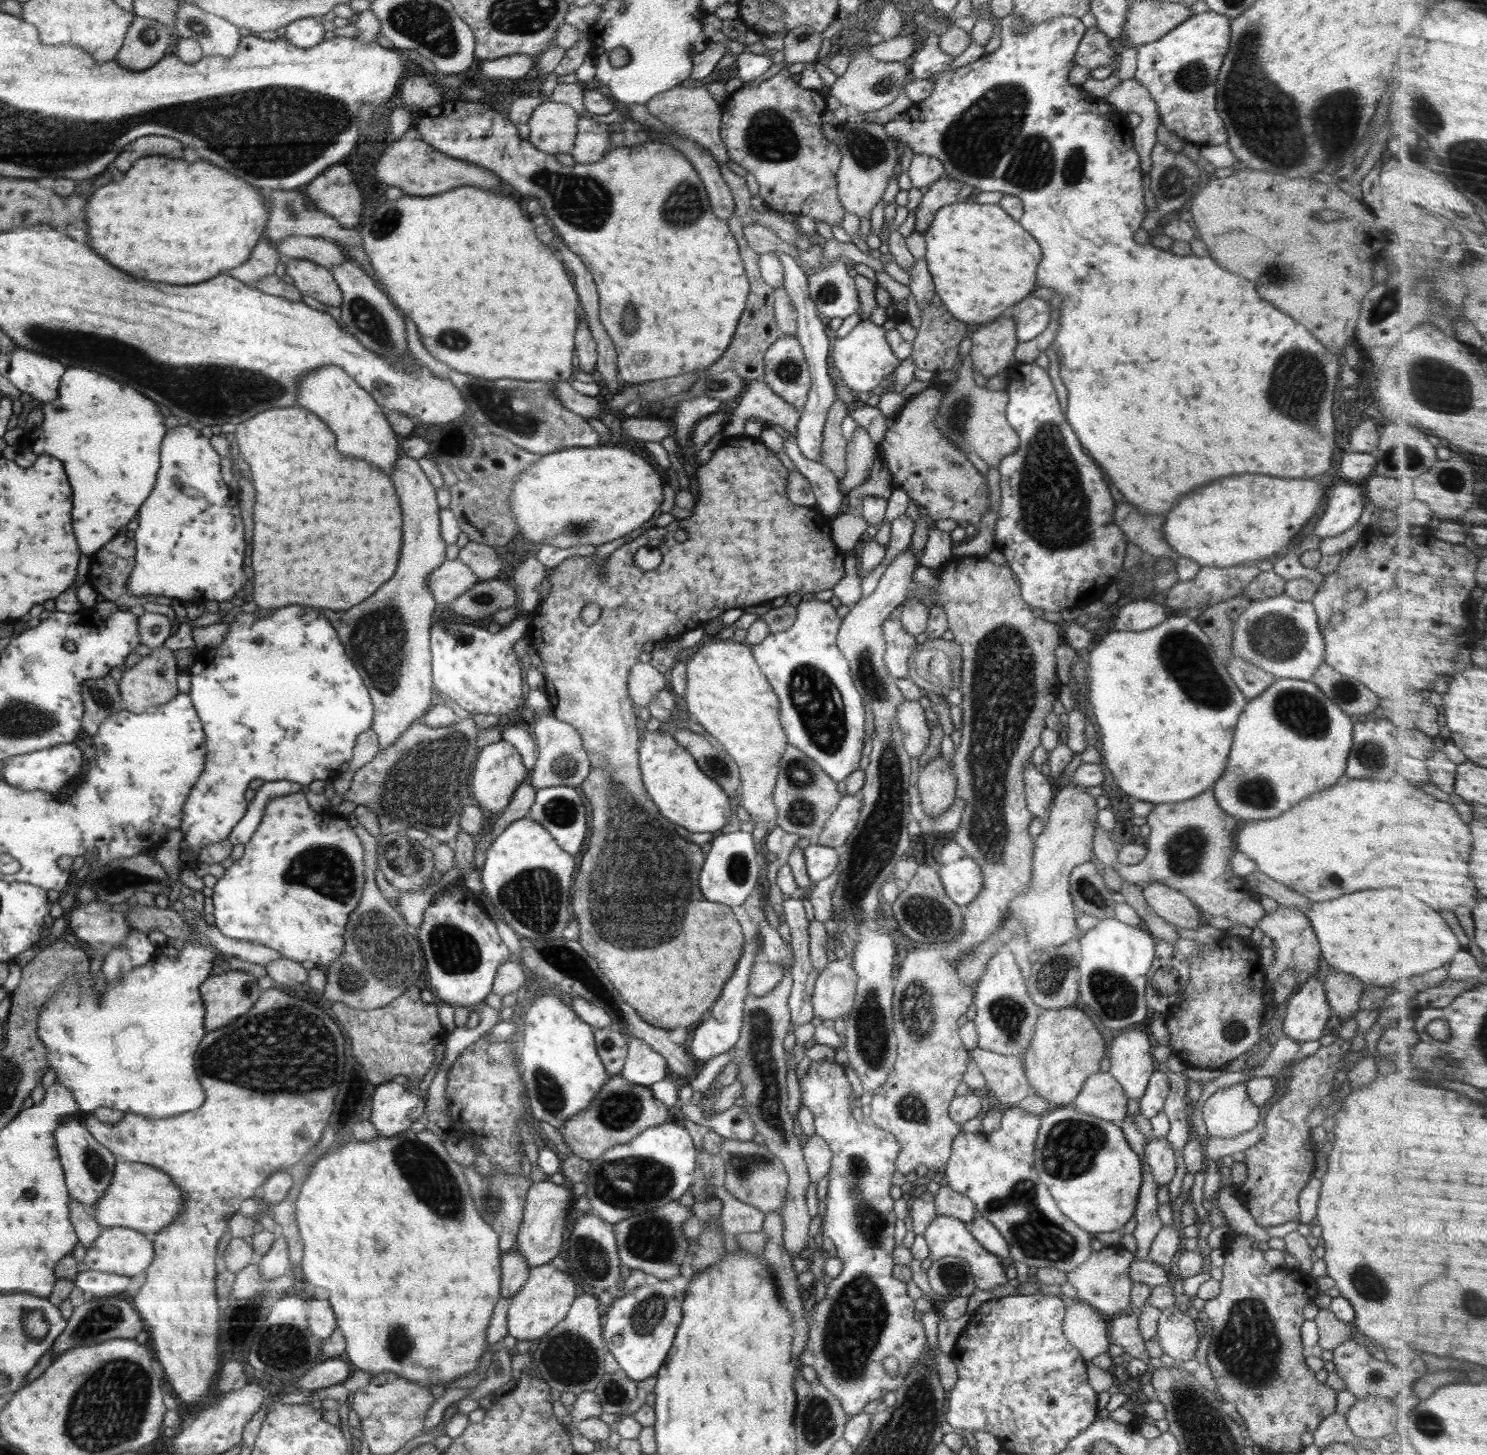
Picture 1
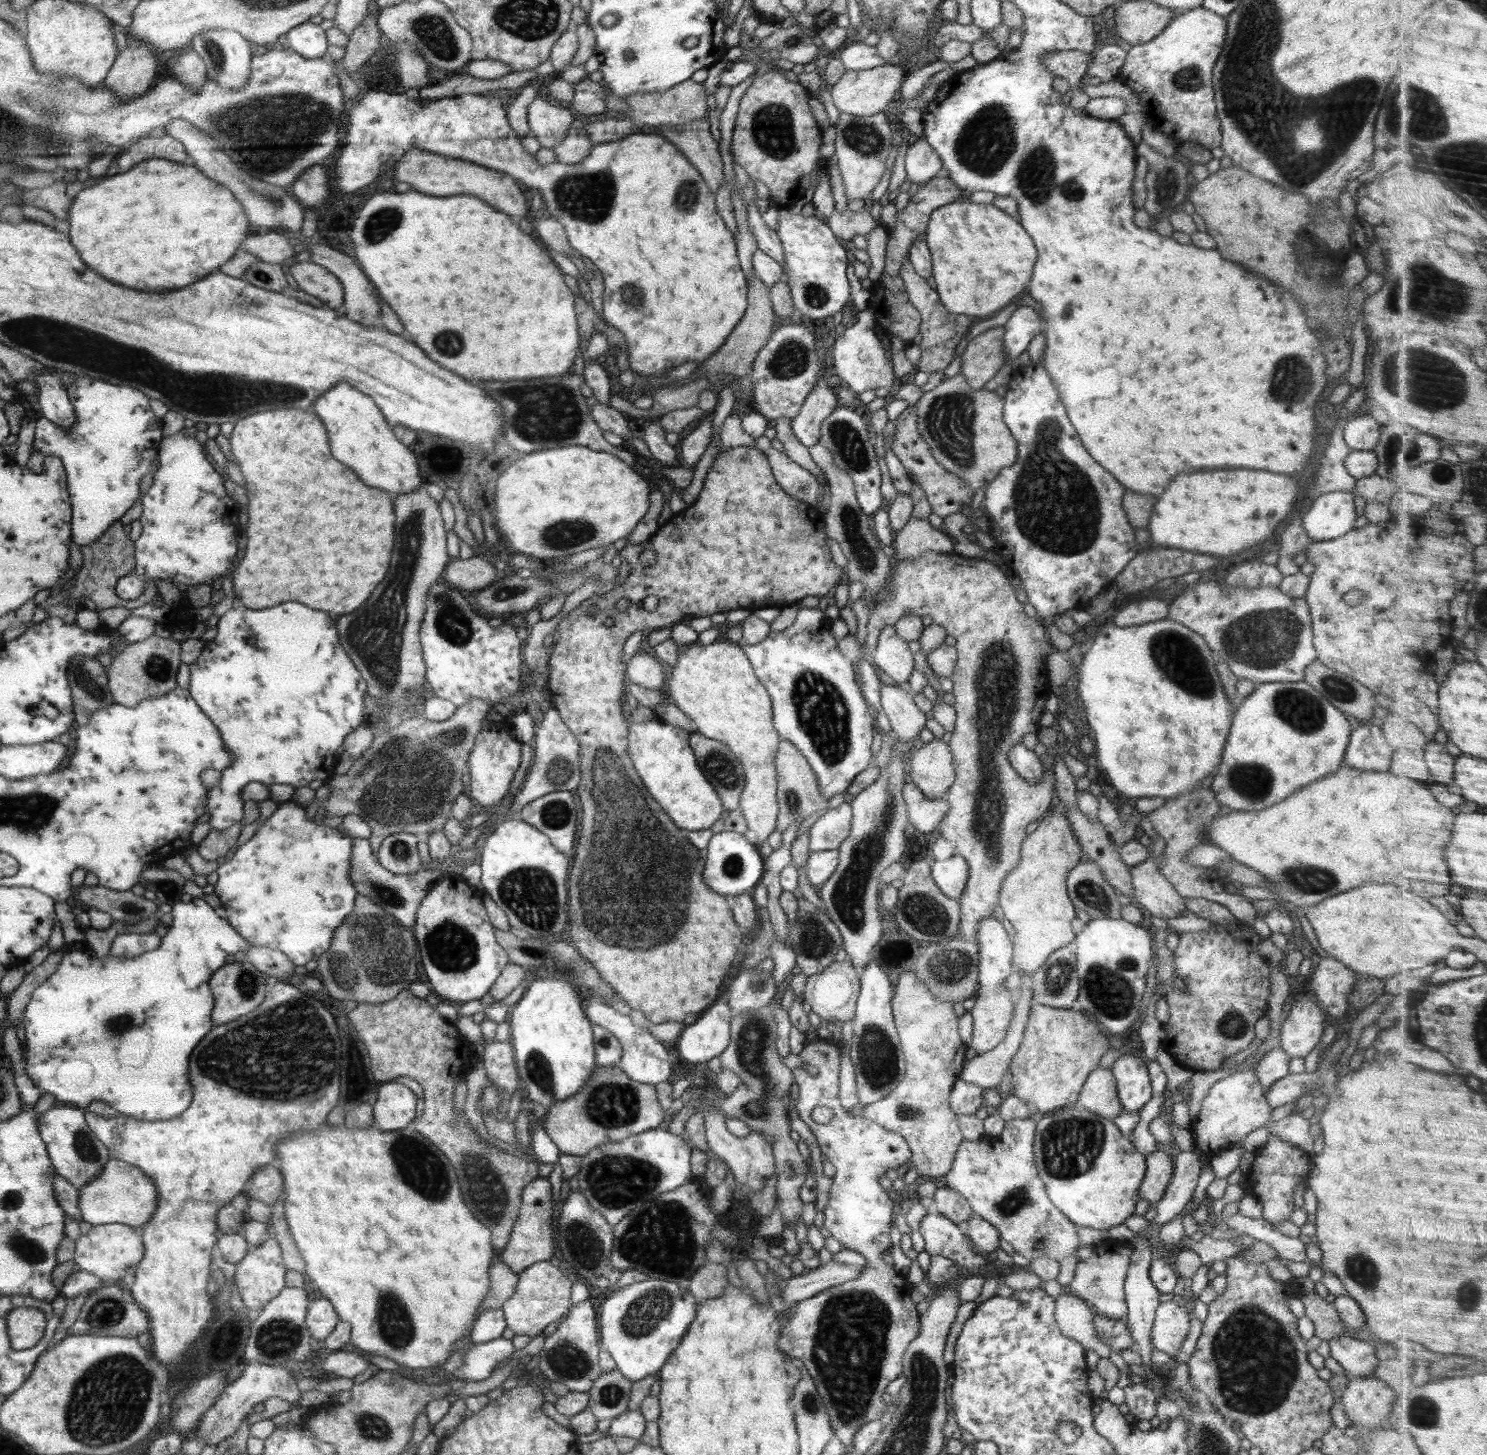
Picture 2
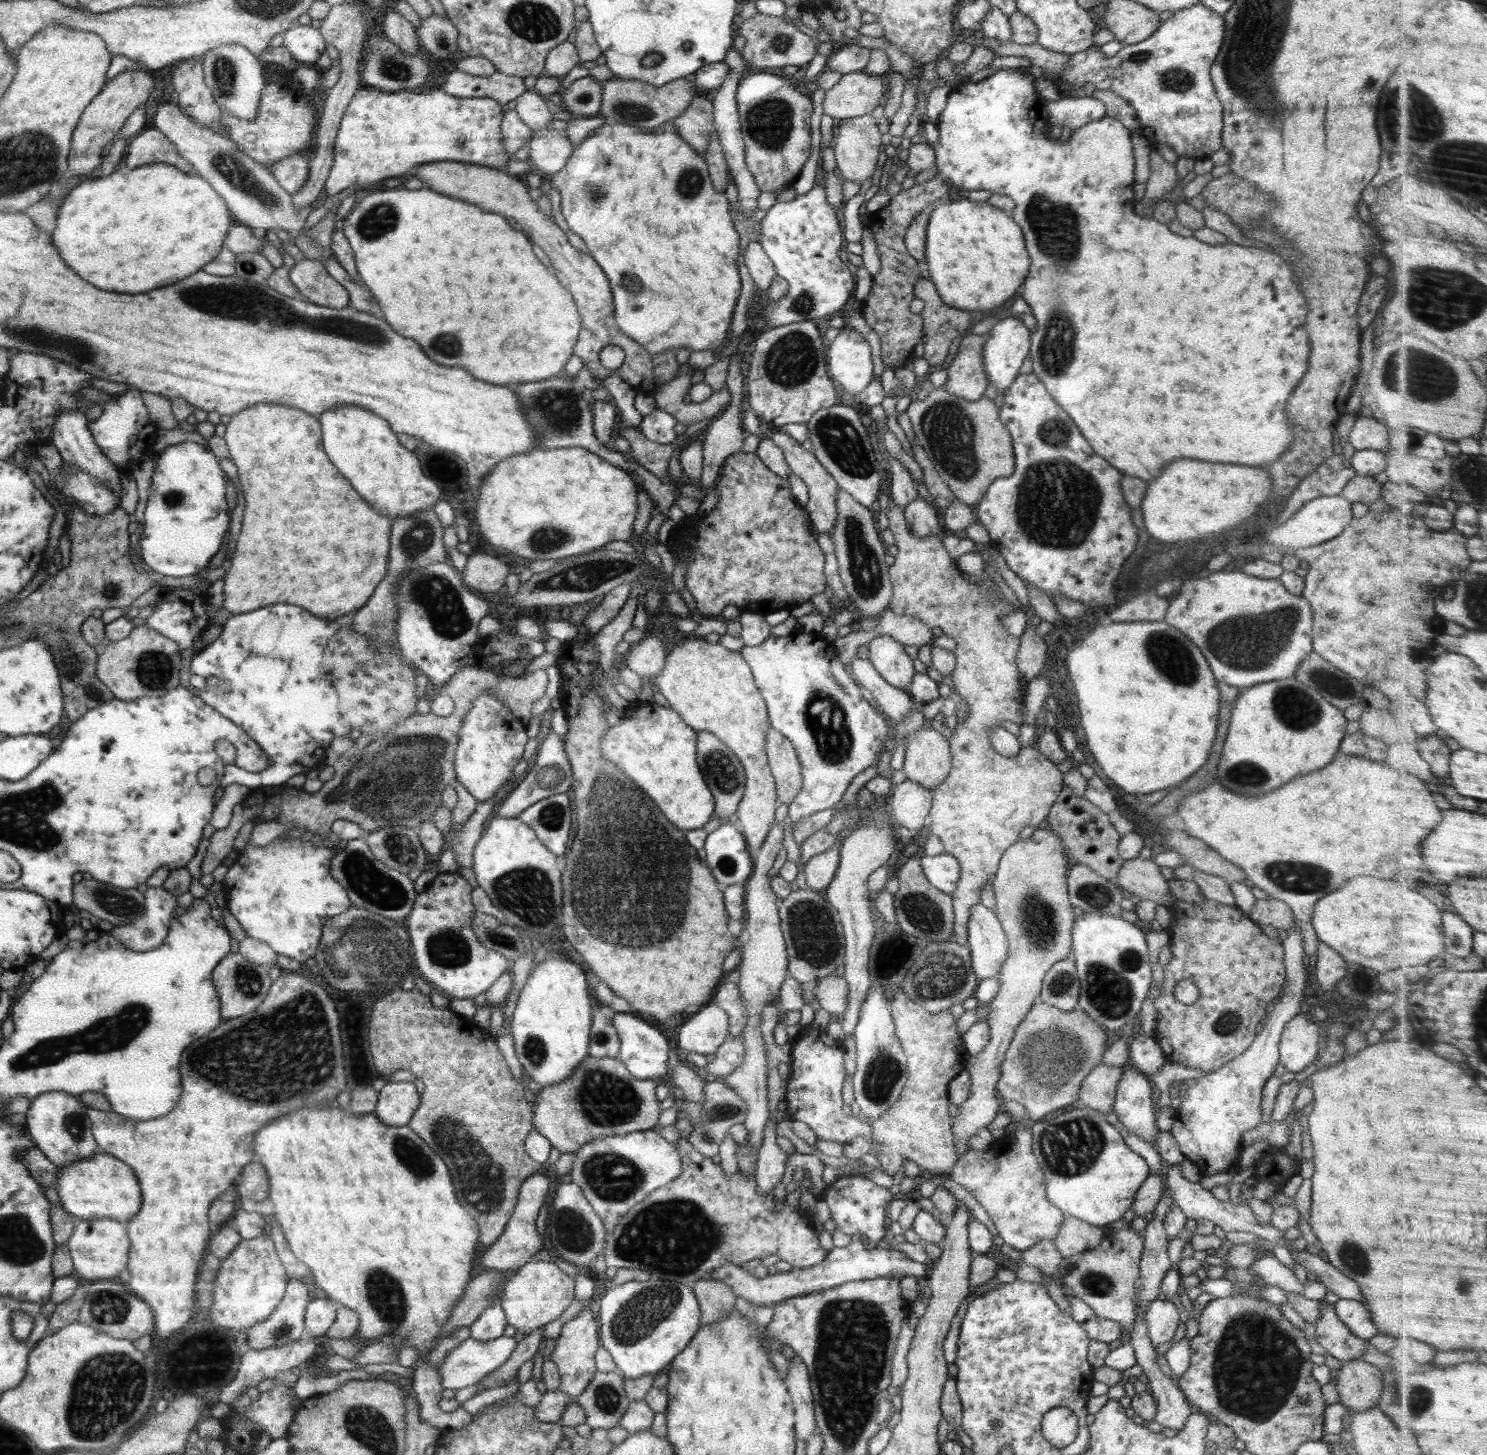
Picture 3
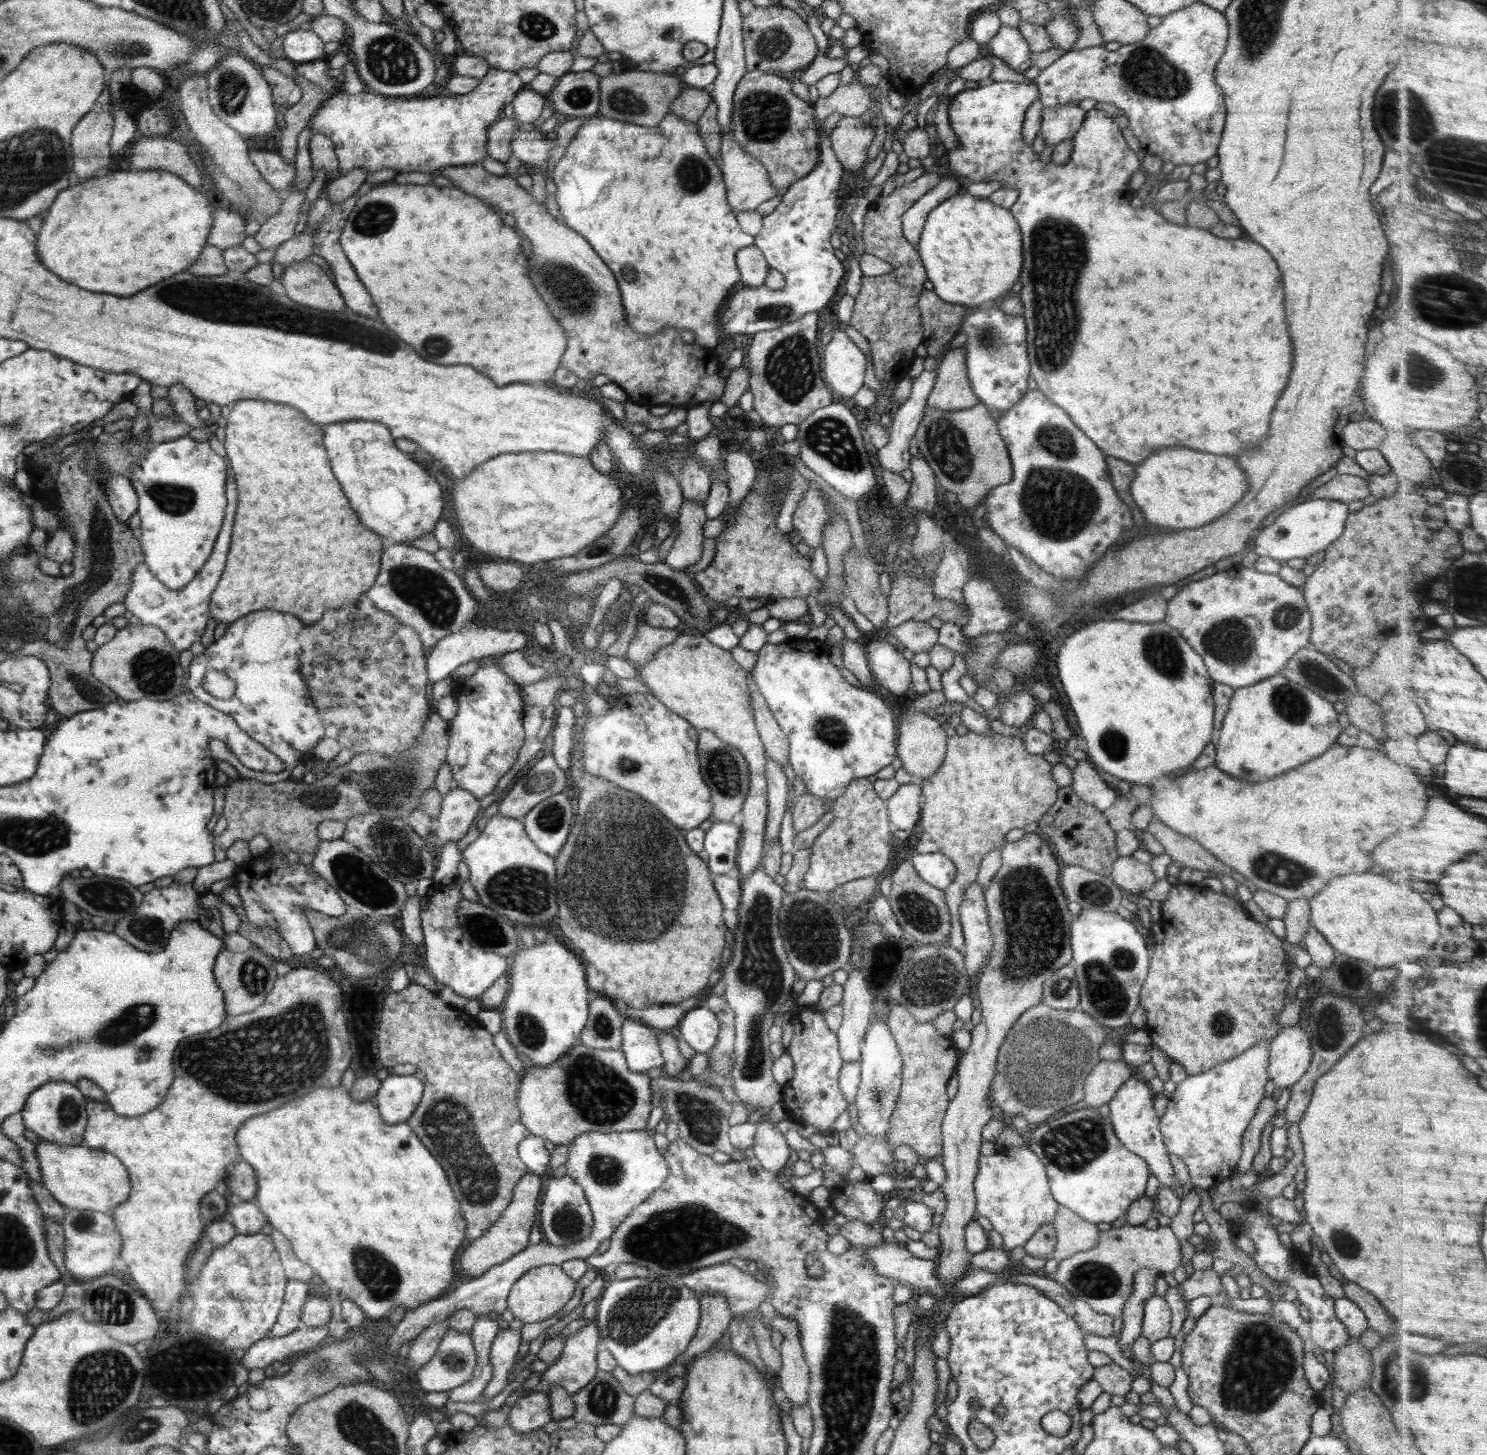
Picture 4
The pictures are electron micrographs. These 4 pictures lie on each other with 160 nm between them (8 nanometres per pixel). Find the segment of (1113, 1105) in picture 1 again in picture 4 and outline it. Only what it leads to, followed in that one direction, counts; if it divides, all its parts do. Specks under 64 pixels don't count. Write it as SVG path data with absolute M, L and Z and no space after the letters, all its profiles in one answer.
M1101 1060L1085 1078L1083 1100L1088 1107L1098 1109L1108 1104L1130 1077L1131 1070L1123 1061Z

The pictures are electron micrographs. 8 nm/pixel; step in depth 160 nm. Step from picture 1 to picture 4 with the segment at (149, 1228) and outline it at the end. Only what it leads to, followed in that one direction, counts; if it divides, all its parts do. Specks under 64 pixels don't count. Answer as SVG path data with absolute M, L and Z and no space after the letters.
M39 1138L36 1145L44 1186L65 1209L94 1210L113 1217L114 1209L130 1194L129 1174L116 1156L85 1144L64 1146Z

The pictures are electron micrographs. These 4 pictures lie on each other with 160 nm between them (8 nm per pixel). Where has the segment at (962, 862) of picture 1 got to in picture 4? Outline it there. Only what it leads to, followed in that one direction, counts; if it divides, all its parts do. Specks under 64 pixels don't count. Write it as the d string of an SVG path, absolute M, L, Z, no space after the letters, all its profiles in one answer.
M938 850L932 854L914 852L910 856L910 862L924 882L943 891L950 886L956 876L955 864Z

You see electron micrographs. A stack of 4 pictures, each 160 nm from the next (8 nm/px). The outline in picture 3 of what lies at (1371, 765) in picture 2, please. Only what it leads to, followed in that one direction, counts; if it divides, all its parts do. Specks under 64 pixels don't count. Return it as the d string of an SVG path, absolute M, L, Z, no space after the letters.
M1361 730L1343 736L1339 750L1352 756L1364 756L1374 762L1383 762L1387 757L1388 747L1385 742L1376 740Z

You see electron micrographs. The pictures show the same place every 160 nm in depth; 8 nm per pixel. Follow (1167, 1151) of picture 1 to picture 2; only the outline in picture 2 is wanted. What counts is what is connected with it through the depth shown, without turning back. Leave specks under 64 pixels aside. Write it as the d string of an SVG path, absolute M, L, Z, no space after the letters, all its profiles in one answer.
M1160 1147L1145 1156L1145 1177L1140 1185L1140 1199L1154 1207L1164 1196L1173 1175L1173 1161Z

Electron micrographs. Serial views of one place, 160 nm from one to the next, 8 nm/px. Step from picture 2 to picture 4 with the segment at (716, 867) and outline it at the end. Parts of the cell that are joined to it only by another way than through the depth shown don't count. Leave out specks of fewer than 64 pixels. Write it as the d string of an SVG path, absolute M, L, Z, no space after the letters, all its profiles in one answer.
M732 821L712 823L705 832L703 847L708 855L706 863L713 875L726 874L740 877L737 854L741 837L741 830Z

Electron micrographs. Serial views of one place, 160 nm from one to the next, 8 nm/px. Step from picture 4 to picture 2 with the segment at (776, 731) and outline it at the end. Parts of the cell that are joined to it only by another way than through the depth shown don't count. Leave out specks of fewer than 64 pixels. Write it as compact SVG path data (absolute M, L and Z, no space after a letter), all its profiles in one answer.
M789 740L780 741L775 756L775 765L777 770L777 805L779 806L776 830L786 830L787 826L797 818L806 819L828 806L828 800L822 796L819 789L815 772L808 764L806 757Z

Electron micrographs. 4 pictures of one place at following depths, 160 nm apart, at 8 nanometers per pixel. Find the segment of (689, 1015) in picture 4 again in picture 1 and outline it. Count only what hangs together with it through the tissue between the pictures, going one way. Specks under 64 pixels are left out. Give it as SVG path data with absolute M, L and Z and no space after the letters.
M758 935L754 936L754 940L750 944L743 946L743 952L739 959L736 972L732 974L732 978L726 982L722 996L716 1000L716 1004L710 1010L708 1020L698 1023L690 1029L689 1039L685 1044L687 1052L692 1058L701 1061L709 1059L730 1051L738 1042L741 1028L744 1023L743 1007L748 997L748 975L751 973L752 964L756 960L760 951L760 939Z

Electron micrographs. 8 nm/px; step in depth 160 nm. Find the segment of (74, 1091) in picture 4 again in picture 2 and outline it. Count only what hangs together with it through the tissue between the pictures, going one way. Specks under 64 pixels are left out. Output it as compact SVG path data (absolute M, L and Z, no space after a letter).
M66 1104L53 1105L38 1117L38 1130L44 1140L56 1174L65 1178L76 1190L84 1188L96 1178L109 1161L109 1150L96 1138L85 1121L85 1109Z

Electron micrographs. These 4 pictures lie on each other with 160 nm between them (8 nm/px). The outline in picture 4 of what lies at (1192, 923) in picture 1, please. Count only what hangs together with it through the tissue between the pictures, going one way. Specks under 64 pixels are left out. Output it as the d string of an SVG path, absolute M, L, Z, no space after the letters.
M1119 856L1113 864L1111 879L1126 895L1150 890L1157 881L1150 864L1142 863L1132 856Z

